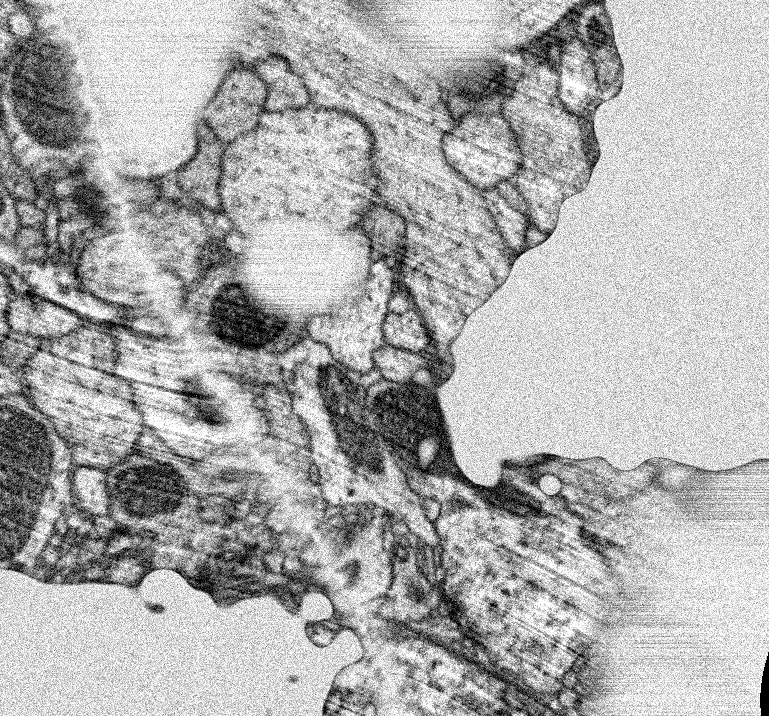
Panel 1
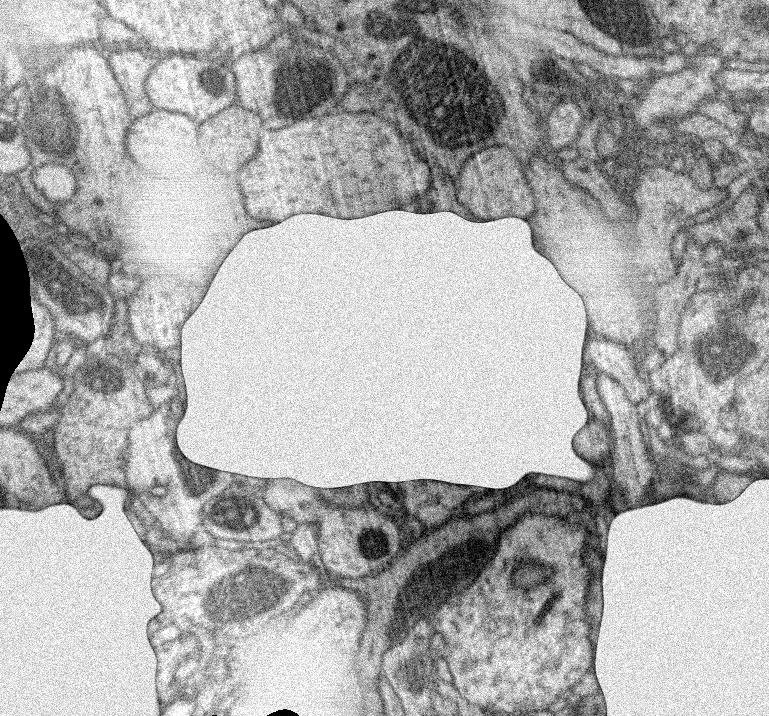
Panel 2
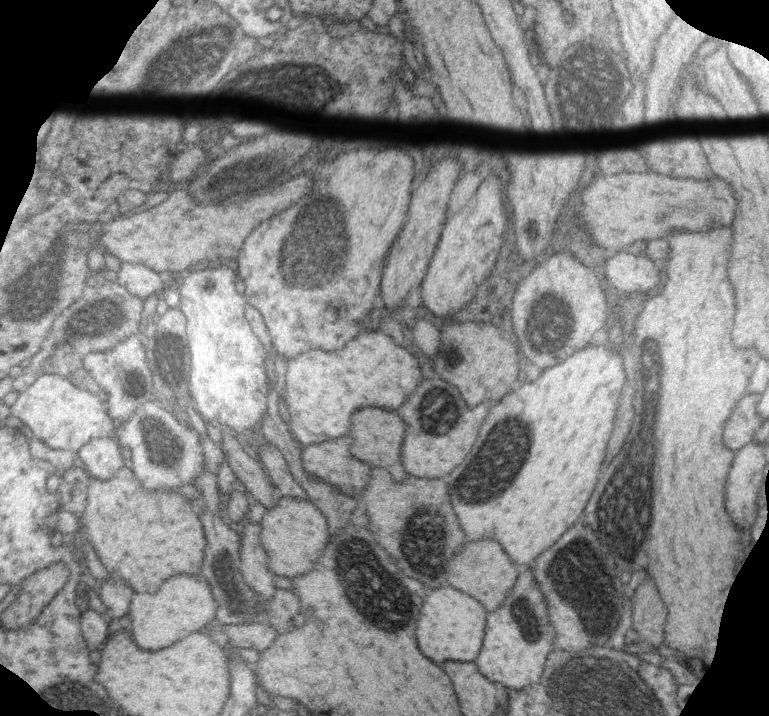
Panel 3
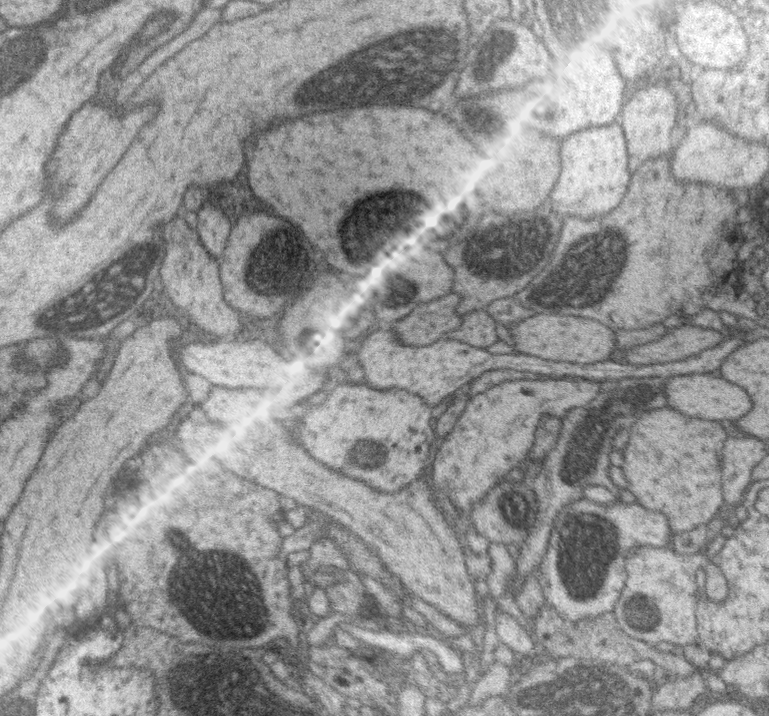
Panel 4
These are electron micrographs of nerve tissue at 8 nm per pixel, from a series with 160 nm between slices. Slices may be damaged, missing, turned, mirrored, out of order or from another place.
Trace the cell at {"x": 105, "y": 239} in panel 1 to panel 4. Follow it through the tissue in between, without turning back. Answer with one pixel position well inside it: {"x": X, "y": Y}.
{"x": 563, "y": 339}

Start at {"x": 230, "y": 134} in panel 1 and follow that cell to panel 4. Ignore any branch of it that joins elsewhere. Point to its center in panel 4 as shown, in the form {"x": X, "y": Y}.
{"x": 526, "y": 169}

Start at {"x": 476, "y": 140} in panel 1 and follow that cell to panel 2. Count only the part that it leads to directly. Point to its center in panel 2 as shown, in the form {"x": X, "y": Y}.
{"x": 493, "y": 188}

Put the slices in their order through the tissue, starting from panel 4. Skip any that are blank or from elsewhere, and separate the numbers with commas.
4, 3, 2, 1

